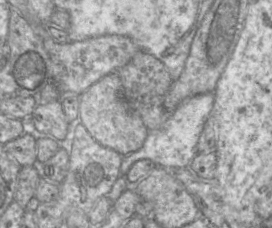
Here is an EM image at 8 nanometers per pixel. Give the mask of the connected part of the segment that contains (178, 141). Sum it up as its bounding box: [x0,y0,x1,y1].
[107,92,215,202]

